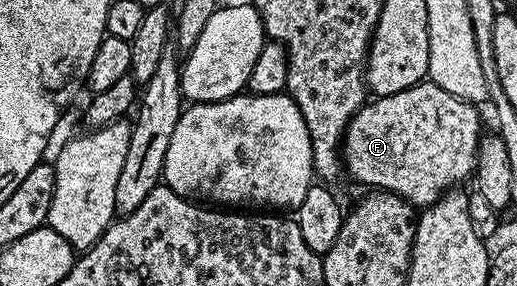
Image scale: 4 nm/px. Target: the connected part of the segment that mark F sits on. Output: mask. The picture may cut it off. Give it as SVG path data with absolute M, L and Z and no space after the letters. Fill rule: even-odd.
M429 79L397 95L368 100L347 124L341 142L345 173L372 190L396 193L412 206L426 207L475 172L480 110L441 91Z

